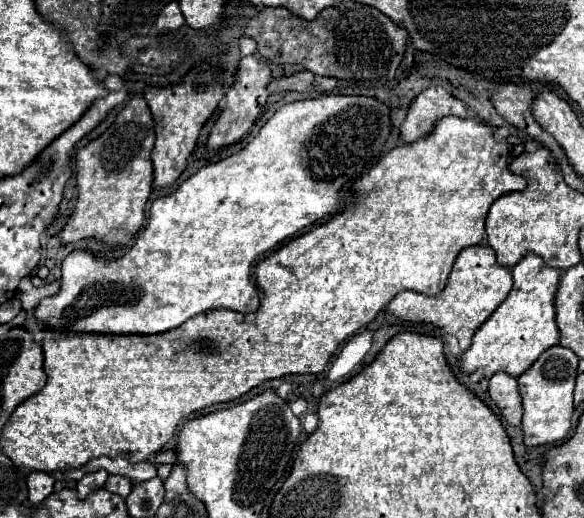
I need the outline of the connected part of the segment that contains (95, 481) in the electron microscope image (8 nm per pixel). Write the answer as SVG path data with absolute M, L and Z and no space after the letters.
M97 470L97 472L93 472L93 474L87 474L87 476L77 484L79 498L87 498L87 494L91 494L93 490L103 488L105 482L107 482L107 472L105 472L105 470Z

